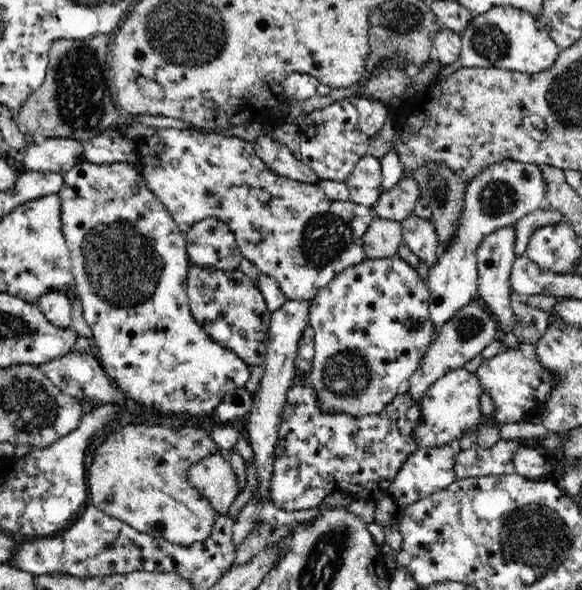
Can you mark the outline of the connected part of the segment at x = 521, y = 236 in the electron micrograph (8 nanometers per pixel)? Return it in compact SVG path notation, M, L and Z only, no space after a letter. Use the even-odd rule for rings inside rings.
M548 204L544 208L538 208L534 210L532 214L524 216L516 226L514 226L514 232L516 232L516 244L514 244L514 254L518 258L524 258L526 252L528 252L528 246L530 246L530 240L534 236L536 230L544 228L544 226L552 226L552 224L558 224L558 222L566 222L566 218L550 208Z

